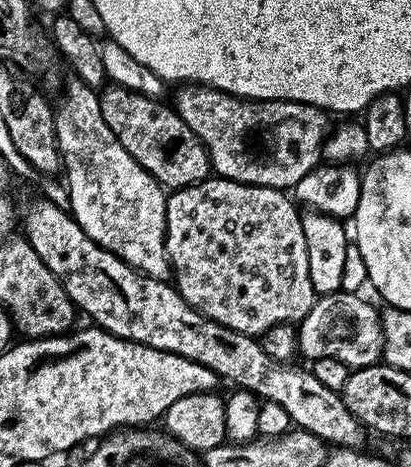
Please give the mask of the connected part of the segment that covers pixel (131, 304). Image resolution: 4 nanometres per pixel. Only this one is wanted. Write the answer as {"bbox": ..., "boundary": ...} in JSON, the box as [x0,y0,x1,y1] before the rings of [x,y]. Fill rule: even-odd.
{"bbox":[20,199,363,446],"boundary":[[[50,199],[32,200],[23,211],[21,208],[20,231],[32,249],[36,249],[36,257],[64,285],[75,308],[103,331],[152,349],[188,357],[212,369],[223,380],[231,379],[235,388],[251,391],[259,400],[279,403],[295,428],[320,437],[327,445],[363,446],[363,425],[349,412],[339,392],[316,381],[313,370],[293,367],[295,364],[290,361],[276,361],[264,353],[255,336],[236,333],[204,317],[180,297],[177,286],[142,274],[108,249],[96,245],[65,206],[57,207]]]}

